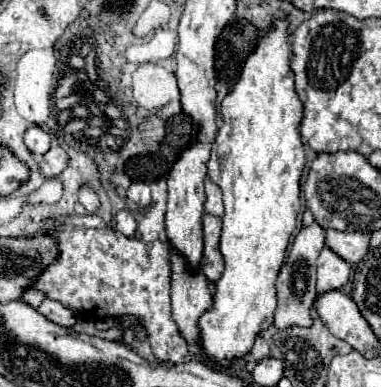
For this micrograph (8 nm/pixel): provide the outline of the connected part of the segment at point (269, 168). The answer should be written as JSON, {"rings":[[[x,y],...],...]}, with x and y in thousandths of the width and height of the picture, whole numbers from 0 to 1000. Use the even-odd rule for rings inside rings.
{"rings":[[[722,49],[711,75],[669,111],[669,127],[648,142],[627,209],[580,261],[585,323],[570,339],[564,380],[549,411],[549,463],[585,494],[591,556],[580,602],[580,654],[591,669],[591,700],[564,731],[559,798],[528,814],[528,891],[538,912],[580,948],[601,948],[601,933],[638,922],[659,907],[680,855],[717,835],[727,793],[722,726],[743,685],[759,612],[774,592],[780,550],[790,540],[787,473],[801,432],[801,390],[785,344],[795,307],[795,266],[774,235],[774,194],[764,183],[769,127],[759,106],[759,49]]]}

